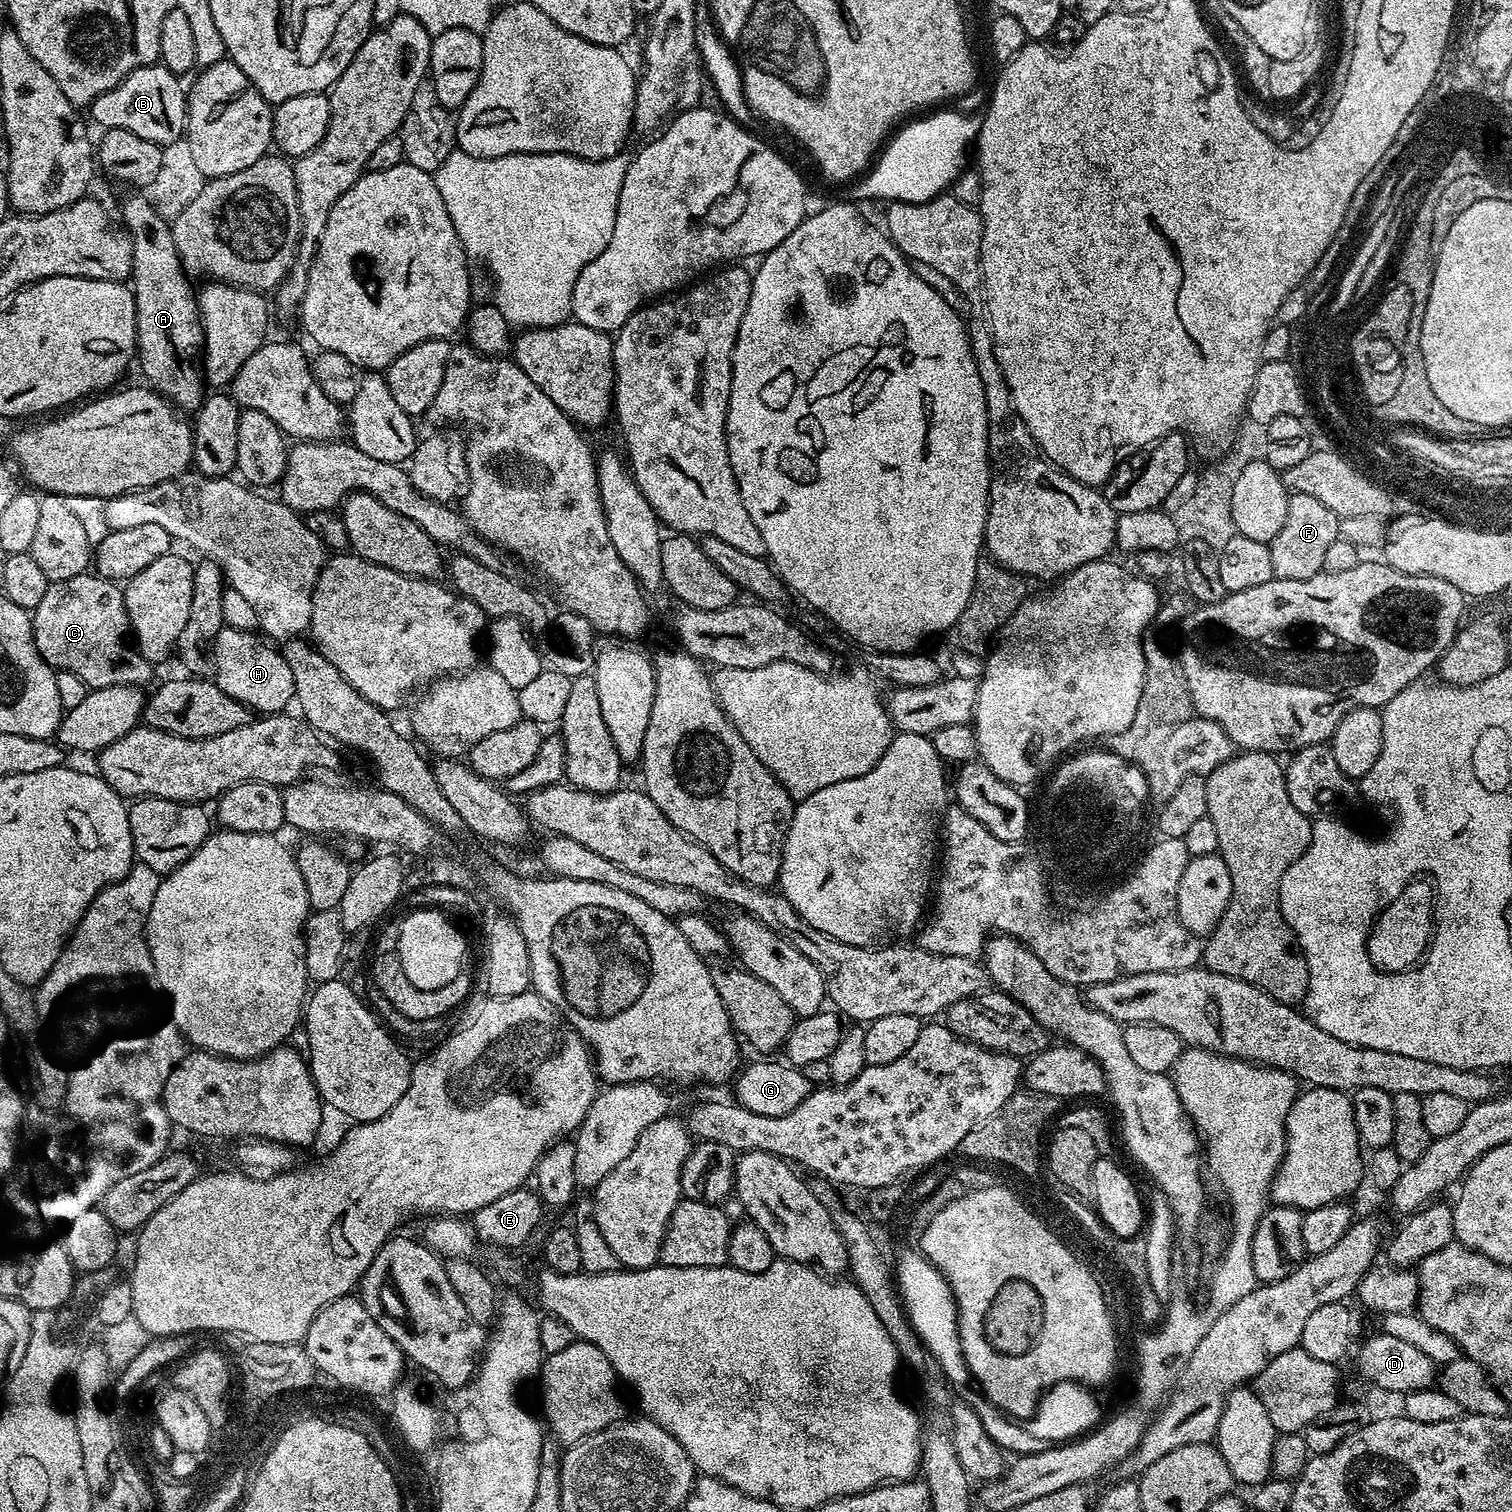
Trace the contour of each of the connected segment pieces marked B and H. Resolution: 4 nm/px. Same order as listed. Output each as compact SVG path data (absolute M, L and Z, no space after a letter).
M159 62L150 66L142 66L134 70L114 90L106 90L90 106L91 123L101 124L101 129L117 128L130 130L130 134L138 134L138 138L146 138L146 142L154 142L161 146L169 146L186 132L188 105L186 103L185 85L180 85L181 77Z
M221 628L220 633L216 635L214 641L214 659L216 661L216 671L214 673L214 682L230 698L245 704L247 708L252 709L256 714L280 714L285 711L284 708L289 703L293 703L296 691L294 690L294 674L286 662L283 651L279 647L273 646L263 635L256 632L243 632L233 628Z

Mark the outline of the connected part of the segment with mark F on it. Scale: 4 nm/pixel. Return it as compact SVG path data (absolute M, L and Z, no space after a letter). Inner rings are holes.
M1293 491L1286 506L1286 522L1270 541L1277 580L1305 580L1324 571L1326 550L1341 535L1340 518L1311 494Z

